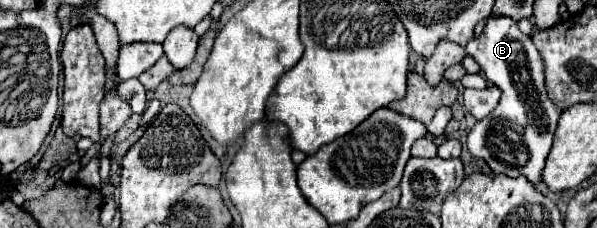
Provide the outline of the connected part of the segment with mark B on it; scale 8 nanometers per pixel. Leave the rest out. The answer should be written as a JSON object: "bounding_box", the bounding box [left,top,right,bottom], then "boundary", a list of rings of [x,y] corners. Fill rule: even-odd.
{"bounding_box":[465,17,561,183],"boundary":[[[489,17],[483,33],[479,37],[473,37],[467,43],[465,51],[481,65],[481,69],[485,71],[485,77],[495,87],[501,89],[501,101],[495,107],[495,111],[491,111],[487,119],[481,119],[471,127],[467,135],[469,153],[477,159],[485,159],[495,173],[505,173],[509,177],[525,175],[531,183],[541,183],[541,169],[545,167],[545,159],[551,151],[553,133],[555,133],[561,111],[559,107],[555,107],[555,103],[551,103],[547,95],[544,85],[544,63],[539,51],[535,49],[533,41],[517,29],[517,23],[507,17]]]}

